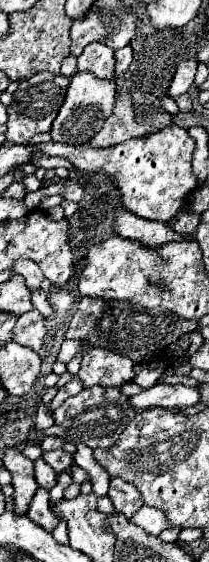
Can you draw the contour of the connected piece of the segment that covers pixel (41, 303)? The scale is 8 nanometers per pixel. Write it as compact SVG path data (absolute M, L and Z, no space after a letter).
M38 289L31 293L31 300L33 307L39 310L44 317L47 318L52 314L52 308L47 300L46 294L42 289Z

